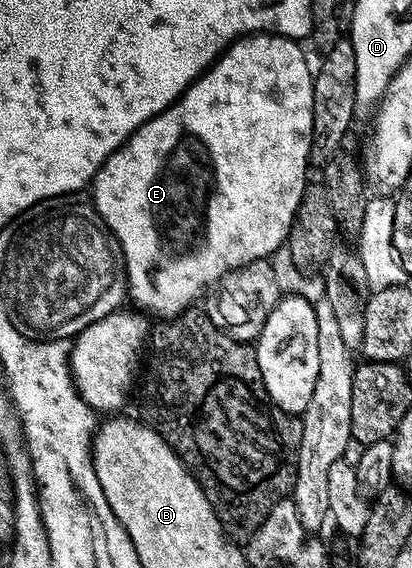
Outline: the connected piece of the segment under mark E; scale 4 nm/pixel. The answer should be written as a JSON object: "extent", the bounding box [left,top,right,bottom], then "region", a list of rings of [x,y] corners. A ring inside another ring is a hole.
{"extent":[91,34,314,320],"region":[[[250,34],[246,37],[237,39],[180,98],[177,99],[173,105],[168,106],[162,114],[157,114],[151,120],[147,120],[137,131],[129,137],[126,142],[115,151],[108,160],[101,166],[100,172],[97,177],[93,179],[91,183],[91,191],[93,190],[93,199],[91,199],[92,205],[95,207],[97,217],[103,223],[106,230],[113,235],[116,245],[119,247],[120,257],[123,259],[123,277],[127,283],[127,298],[130,303],[138,311],[144,312],[146,315],[154,316],[158,319],[164,320],[167,318],[173,318],[177,314],[182,314],[184,310],[190,309],[194,305],[193,302],[197,297],[200,299],[202,295],[206,293],[210,288],[216,287],[217,283],[221,281],[227,272],[231,272],[235,268],[240,266],[246,266],[252,262],[260,262],[268,259],[272,256],[277,249],[286,245],[289,237],[289,229],[291,224],[295,220],[295,212],[299,208],[299,200],[303,196],[307,185],[307,179],[305,179],[305,173],[311,170],[311,163],[309,160],[309,153],[311,152],[311,132],[313,131],[313,75],[314,71],[309,70],[309,62],[305,59],[305,54],[300,50],[298,43],[291,38],[283,38],[279,34]]]}

